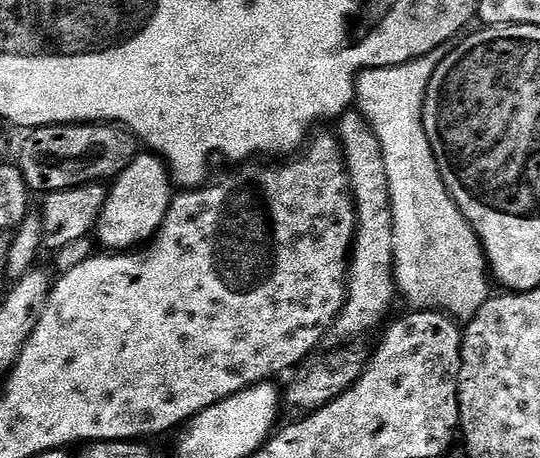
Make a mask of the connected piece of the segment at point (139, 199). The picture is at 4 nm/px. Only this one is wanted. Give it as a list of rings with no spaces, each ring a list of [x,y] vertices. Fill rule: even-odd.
[[[140,154],[116,176],[99,215],[97,237],[107,250],[135,250],[146,245],[159,231],[173,199],[173,181],[166,163],[154,154]]]

